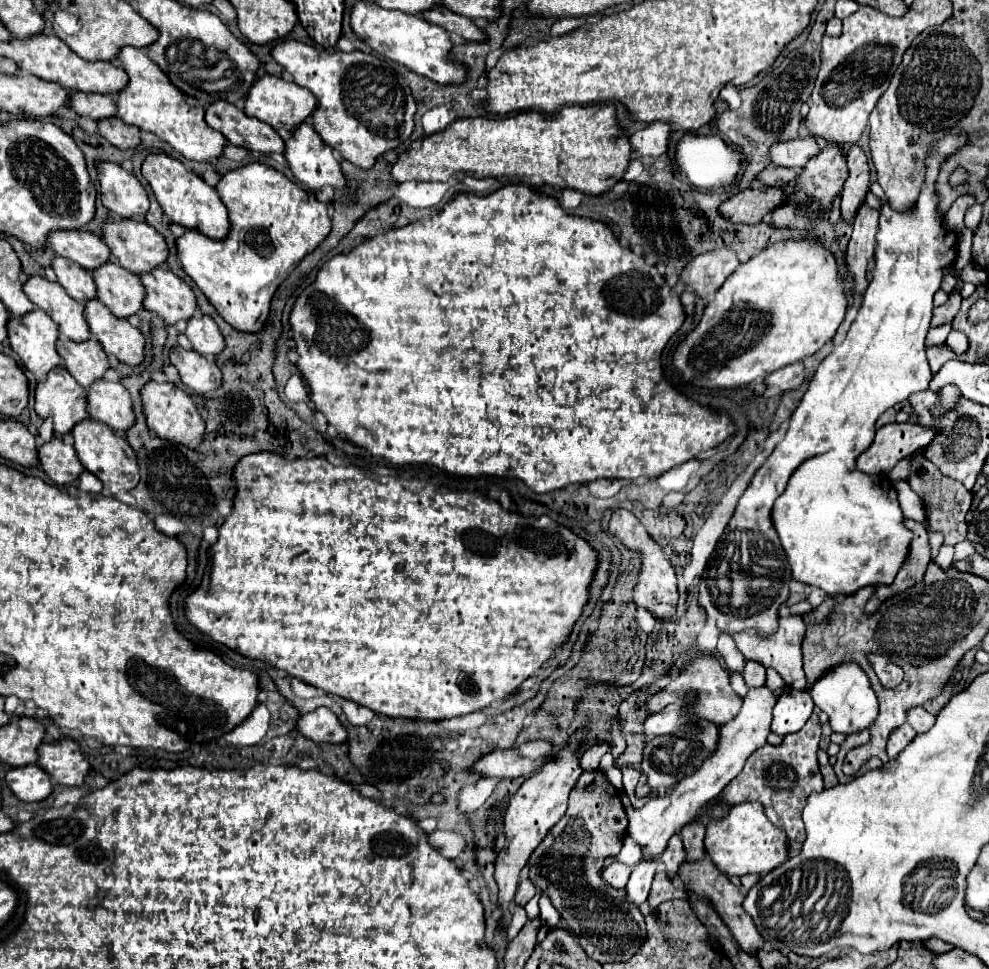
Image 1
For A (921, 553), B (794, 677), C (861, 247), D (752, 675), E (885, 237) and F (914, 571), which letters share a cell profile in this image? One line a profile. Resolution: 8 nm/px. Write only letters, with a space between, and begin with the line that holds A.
A F
B
C
D
E

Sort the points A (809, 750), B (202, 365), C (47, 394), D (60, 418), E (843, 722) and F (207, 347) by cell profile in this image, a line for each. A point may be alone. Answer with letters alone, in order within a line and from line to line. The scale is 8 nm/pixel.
A
B
C D
E
F

